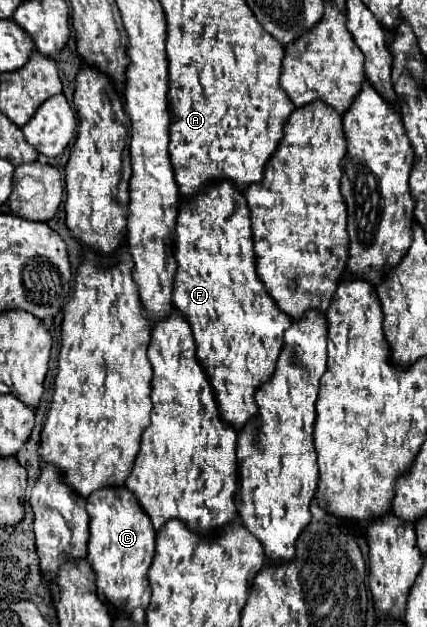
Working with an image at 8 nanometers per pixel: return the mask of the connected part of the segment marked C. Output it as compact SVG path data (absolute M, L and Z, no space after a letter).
M125 485L93 491L87 497L87 513L91 531L87 559L97 573L99 595L117 607L125 607L125 611L133 611L135 607L145 609L151 597L147 569L155 553L155 529L149 515Z

